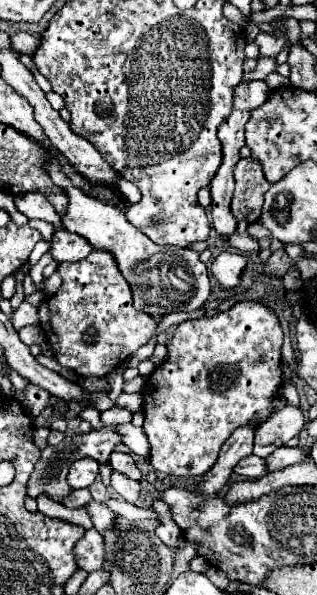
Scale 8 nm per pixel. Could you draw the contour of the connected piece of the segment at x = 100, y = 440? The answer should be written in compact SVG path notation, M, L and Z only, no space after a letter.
M103 428L103 430L91 430L87 434L75 434L75 436L65 436L65 440L57 446L47 446L43 452L41 452L41 458L39 462L35 464L35 470L31 472L29 476L29 482L27 482L27 496L31 496L33 500L37 500L41 494L49 496L51 500L55 502L63 502L71 488L67 484L67 472L71 468L71 464L79 458L93 458L97 462L105 462L109 458L109 454L115 450L115 446L121 442L119 434L113 430L113 428Z

